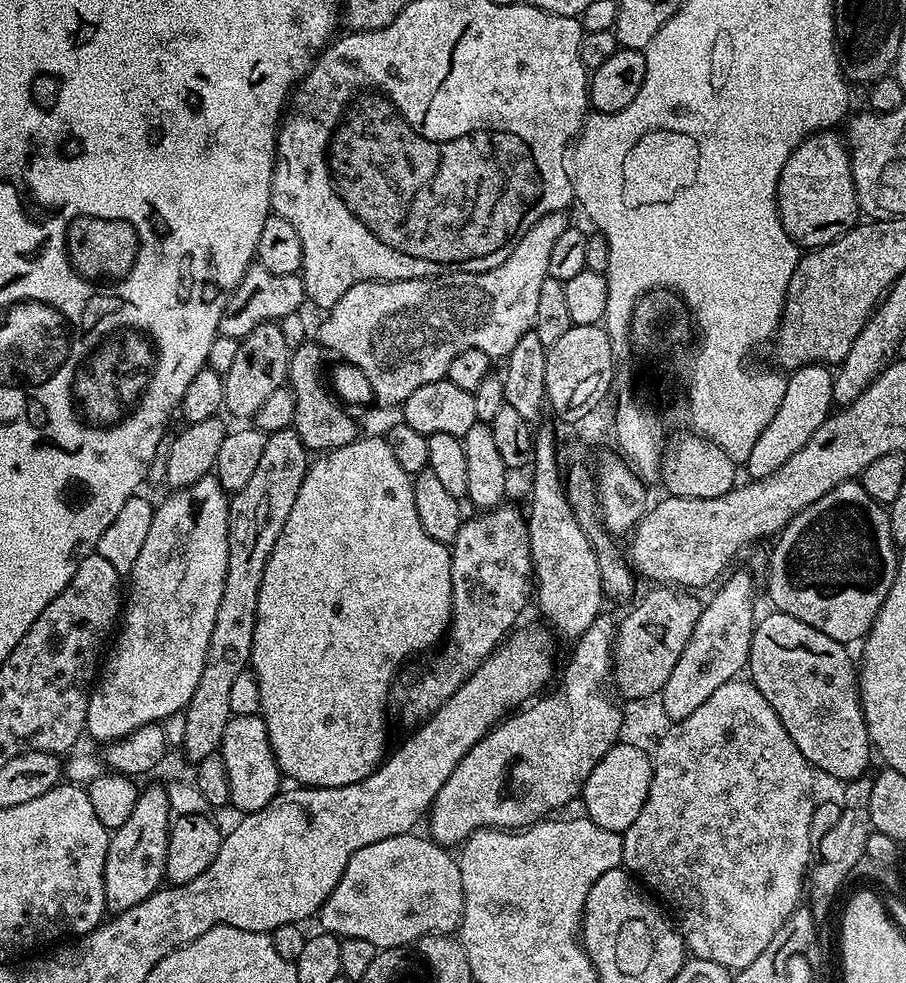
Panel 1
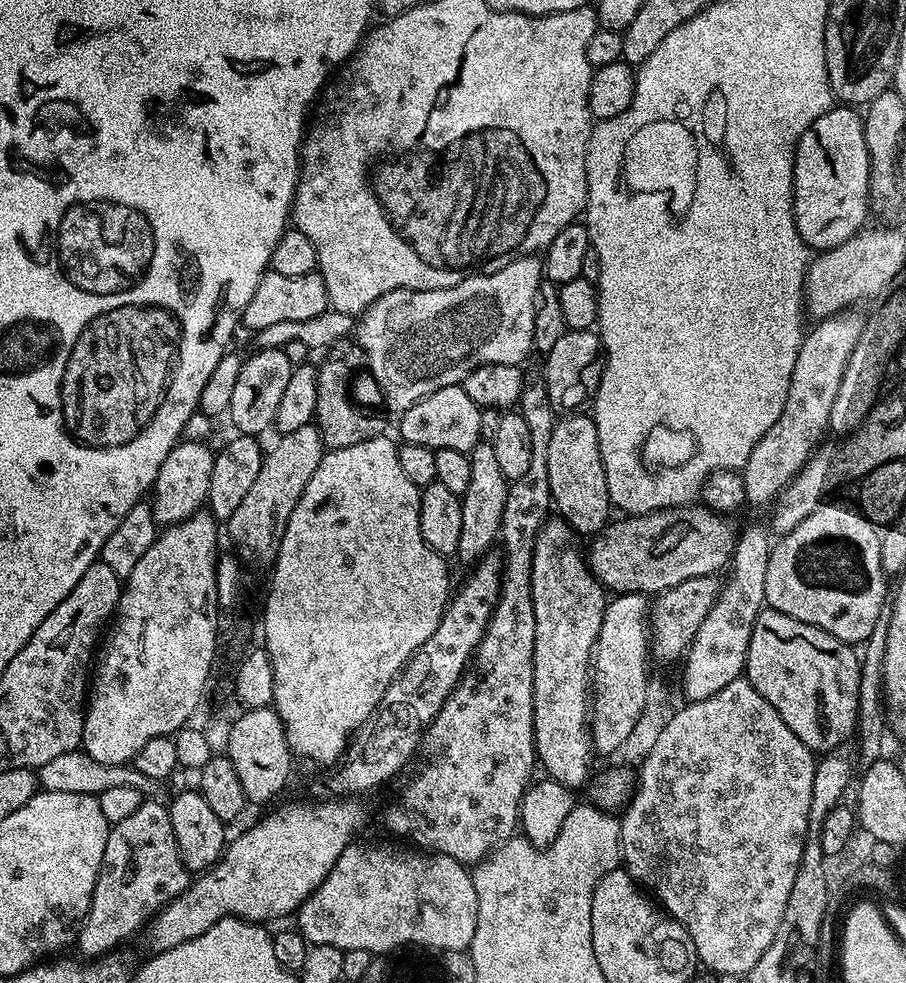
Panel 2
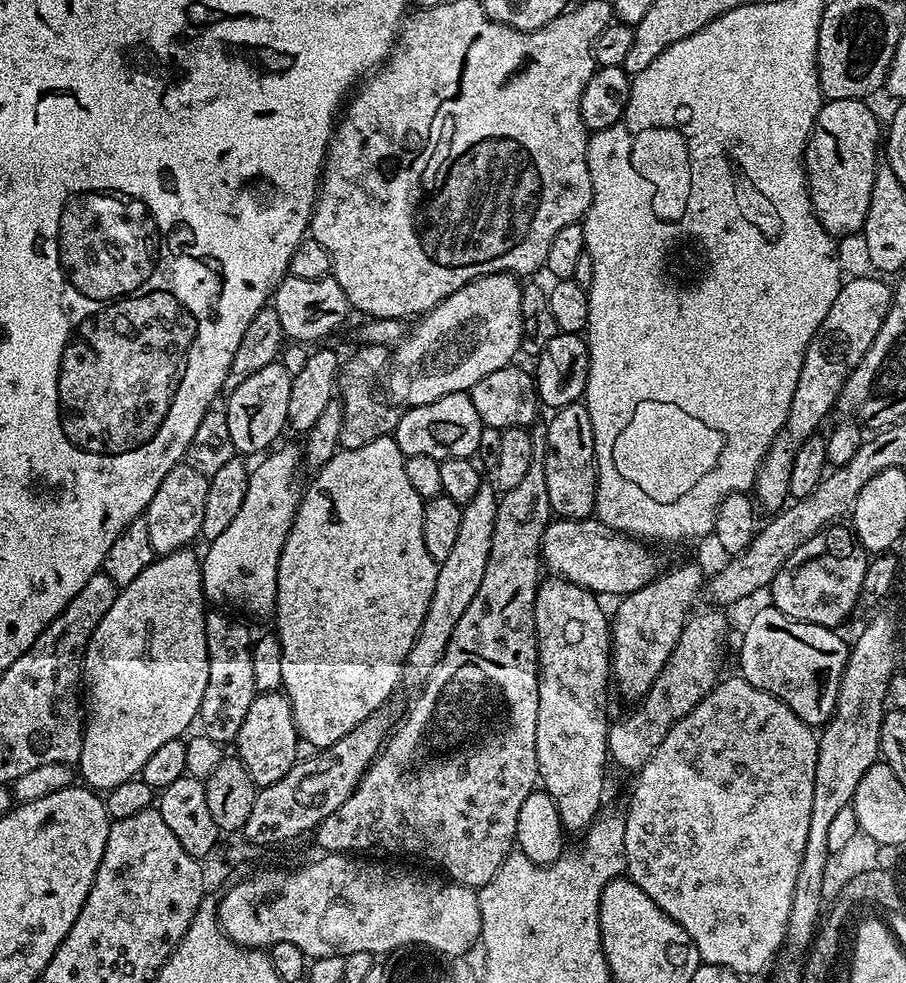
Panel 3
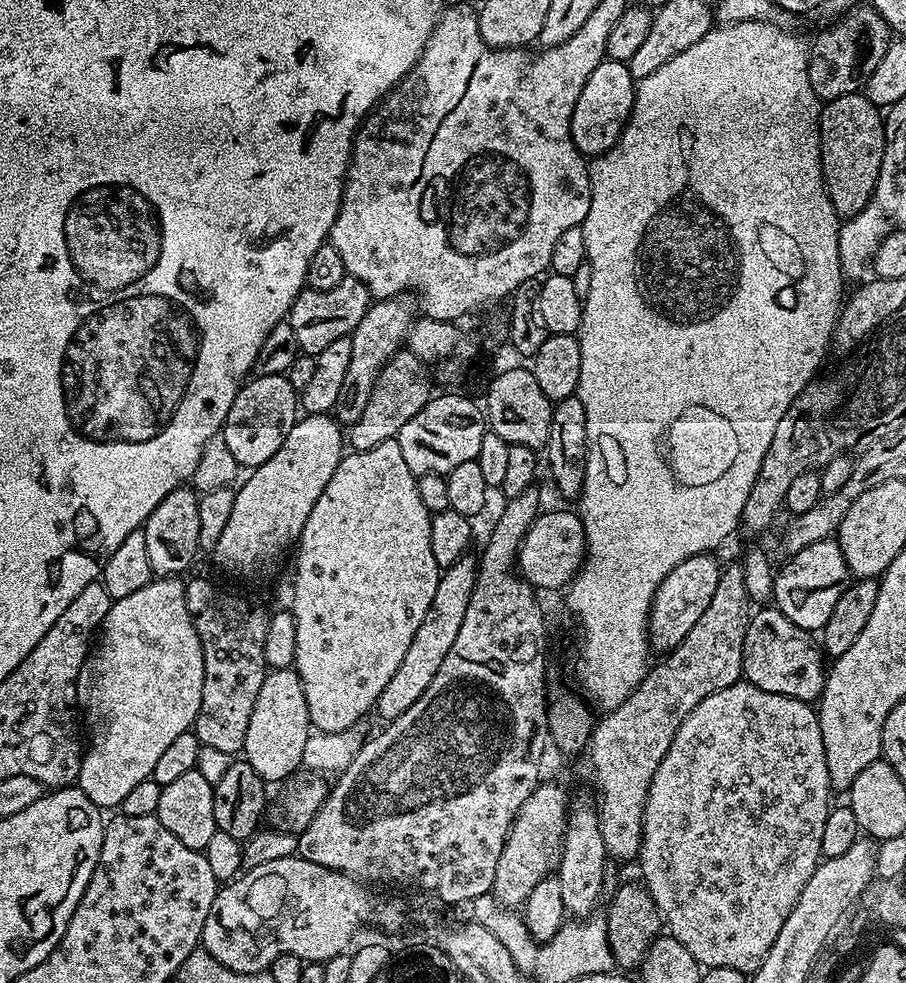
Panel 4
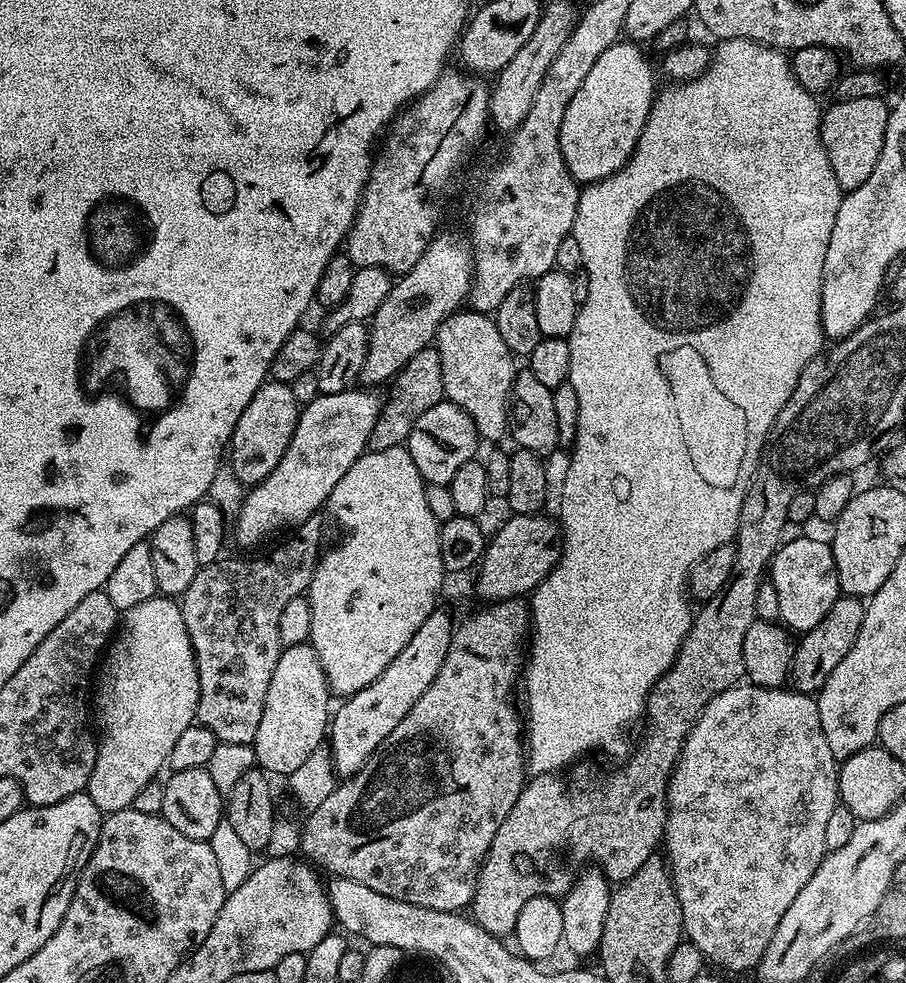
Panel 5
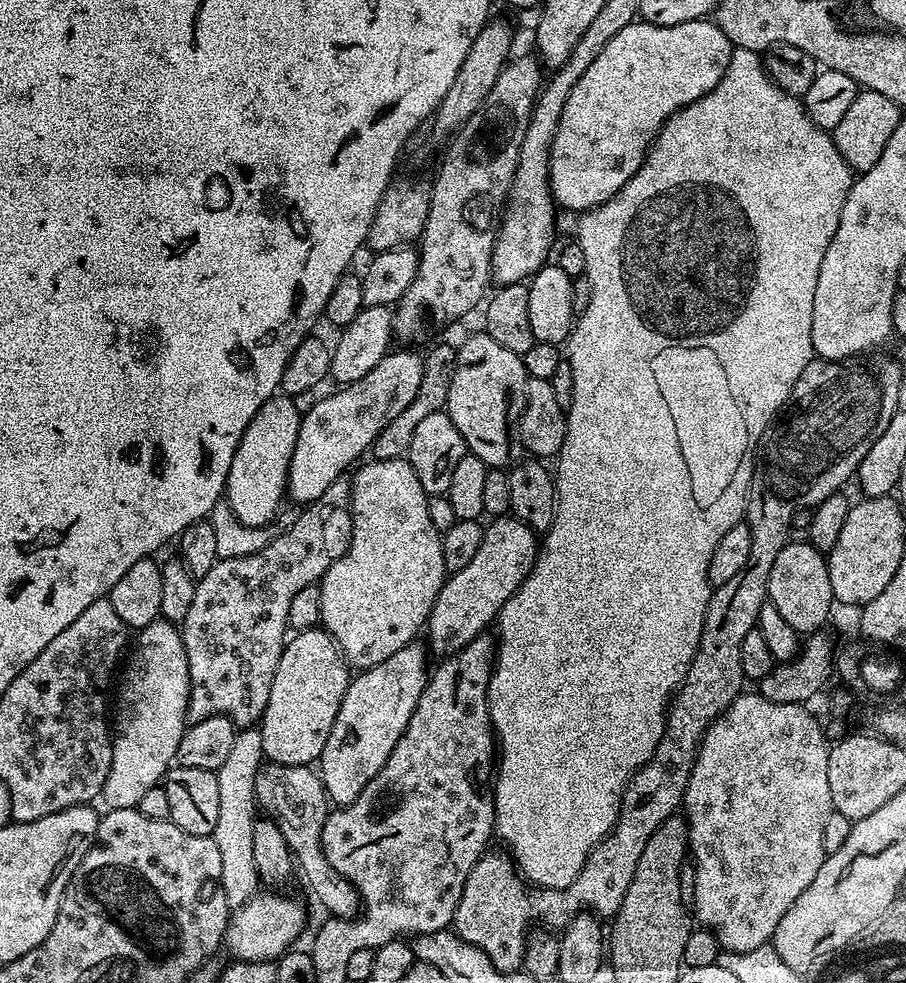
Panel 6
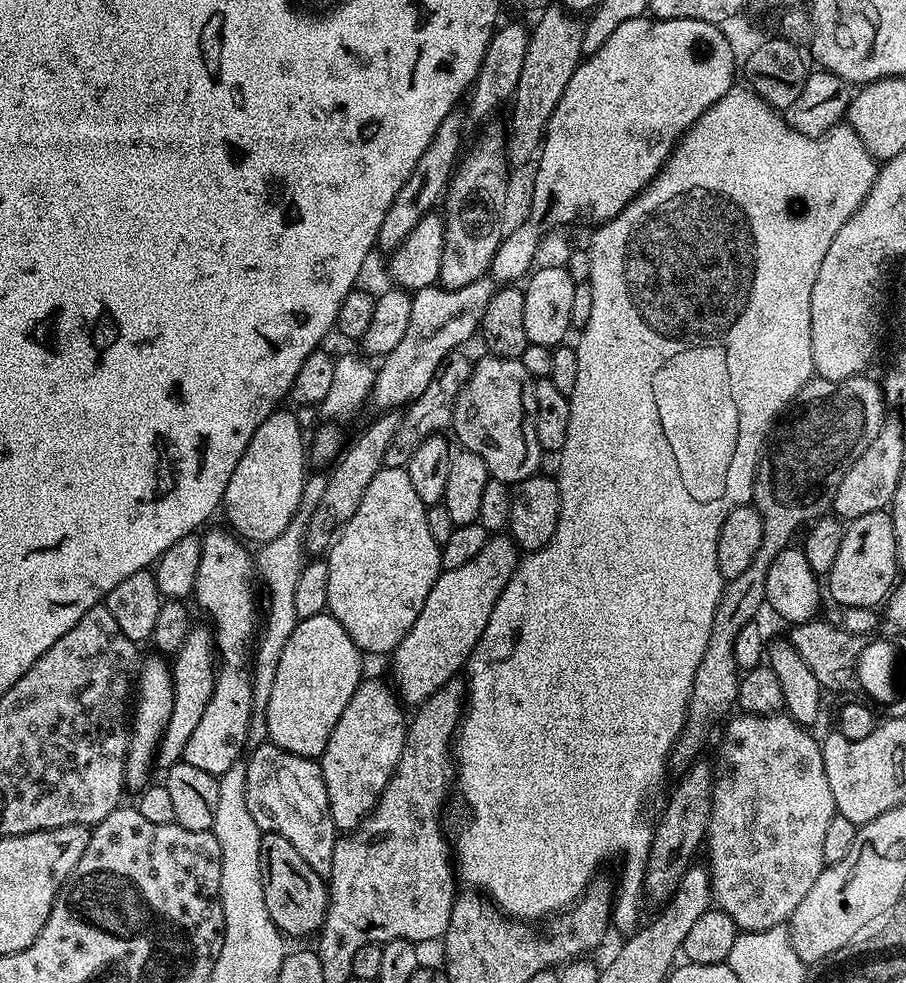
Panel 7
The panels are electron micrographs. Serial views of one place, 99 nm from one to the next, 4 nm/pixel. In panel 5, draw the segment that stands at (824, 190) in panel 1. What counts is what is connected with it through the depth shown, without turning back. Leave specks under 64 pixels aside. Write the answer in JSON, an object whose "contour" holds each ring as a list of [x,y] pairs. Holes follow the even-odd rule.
{"contour":[[[879,95],[849,100],[837,99],[836,104],[823,109],[820,117],[822,146],[826,146],[826,154],[830,158],[834,178],[838,178],[841,189],[851,190],[862,186],[862,182],[870,178],[874,166],[878,166],[890,111],[889,105],[887,103],[884,105],[880,99]]]}

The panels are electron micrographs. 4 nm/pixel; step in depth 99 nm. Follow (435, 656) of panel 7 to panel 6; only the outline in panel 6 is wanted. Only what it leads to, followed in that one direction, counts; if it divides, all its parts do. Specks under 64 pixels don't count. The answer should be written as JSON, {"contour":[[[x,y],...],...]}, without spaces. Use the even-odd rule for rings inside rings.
{"contour":[[[511,514],[495,517],[484,530],[484,541],[478,546],[478,554],[470,562],[470,566],[462,566],[460,572],[451,573],[450,578],[445,579],[444,588],[438,594],[436,606],[433,612],[428,615],[426,625],[426,644],[433,653],[451,654],[457,652],[460,647],[468,644],[475,636],[481,635],[484,628],[493,623],[499,617],[502,606],[507,602],[508,597],[514,594],[518,586],[530,574],[532,562],[538,552],[538,536],[533,532],[529,524],[524,524]]]}

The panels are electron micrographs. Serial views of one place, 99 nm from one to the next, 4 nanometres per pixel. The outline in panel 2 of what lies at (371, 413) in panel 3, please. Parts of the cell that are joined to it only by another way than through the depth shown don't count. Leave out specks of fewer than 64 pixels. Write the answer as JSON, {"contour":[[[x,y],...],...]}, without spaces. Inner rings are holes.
{"contour":[[[355,339],[340,340],[323,353],[324,361],[316,368],[318,378],[318,402],[314,423],[324,435],[324,447],[331,450],[358,446],[358,442],[366,442],[370,438],[381,435],[385,431],[384,424],[376,416],[367,416],[362,409],[356,408],[352,401],[352,375],[359,368],[363,369],[366,357],[362,346]]]}

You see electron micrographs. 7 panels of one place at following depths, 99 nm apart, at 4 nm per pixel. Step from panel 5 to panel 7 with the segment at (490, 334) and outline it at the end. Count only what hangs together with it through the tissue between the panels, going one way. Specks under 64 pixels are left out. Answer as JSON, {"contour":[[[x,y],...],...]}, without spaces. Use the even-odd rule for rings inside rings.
{"contour":[[[484,354],[473,363],[472,373],[464,389],[458,394],[451,431],[461,440],[467,451],[478,454],[486,462],[489,477],[501,480],[503,484],[515,486],[521,480],[537,475],[541,471],[542,449],[536,433],[536,385],[534,378],[522,366],[519,358],[511,360],[505,356]]]}

